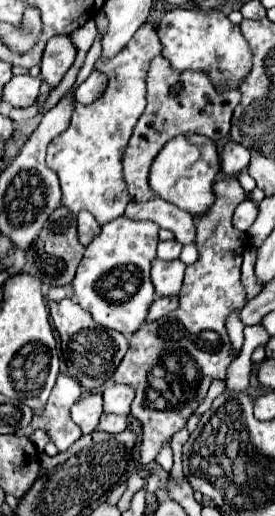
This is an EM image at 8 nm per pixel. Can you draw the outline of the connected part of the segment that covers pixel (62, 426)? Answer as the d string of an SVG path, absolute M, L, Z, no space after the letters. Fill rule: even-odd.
M59 375L49 395L49 405L41 419L33 419L33 425L43 425L43 431L51 437L59 451L73 445L82 432L70 418L70 408L81 397L81 385L69 375Z

